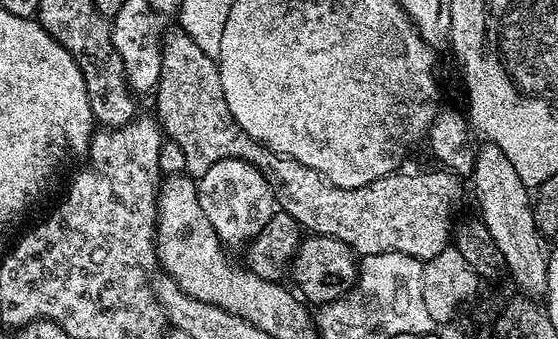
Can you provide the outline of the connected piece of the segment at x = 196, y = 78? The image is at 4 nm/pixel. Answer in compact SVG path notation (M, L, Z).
M174 26L167 31L162 40L162 65L160 66L160 82L156 89L158 96L158 113L156 119L162 126L165 139L170 140L182 151L186 159L185 171L191 177L200 178L216 162L221 160L246 160L252 167L259 168L262 176L270 184L275 205L287 212L307 233L315 236L327 236L346 243L359 257L385 254L398 251L411 255L423 262L436 258L452 240L452 229L456 224L454 211L458 208L458 199L462 196L463 181L451 172L414 172L411 176L385 176L376 178L368 186L355 188L337 188L332 186L316 170L296 162L290 157L282 157L271 152L265 144L258 144L248 133L240 130L240 126L232 118L228 110L228 102L224 102L224 86L220 86L220 70L218 61L202 52L196 42L181 26Z

